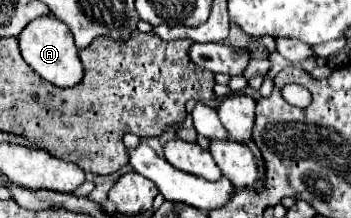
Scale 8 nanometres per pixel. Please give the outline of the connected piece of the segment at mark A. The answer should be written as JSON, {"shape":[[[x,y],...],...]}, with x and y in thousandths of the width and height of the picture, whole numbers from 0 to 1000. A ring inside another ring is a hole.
{"shape":[[[117,73],[94,101],[83,101],[66,147],[48,165],[54,211],[60,211],[60,257],[66,275],[134,376],[191,404],[191,394],[214,394],[231,376],[236,358],[236,303],[225,275],[225,229],[208,202],[208,165],[197,147],[197,128],[168,101],[157,73]]]}

